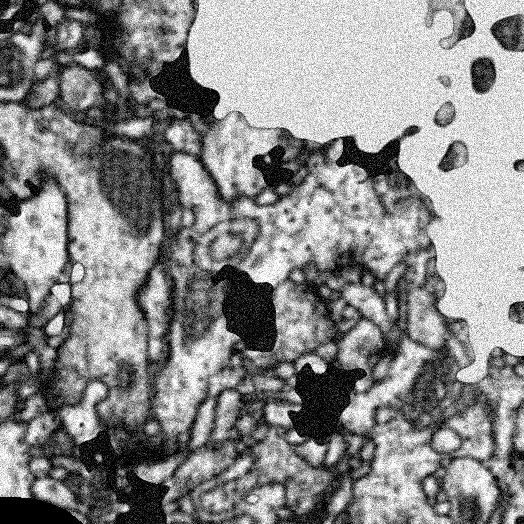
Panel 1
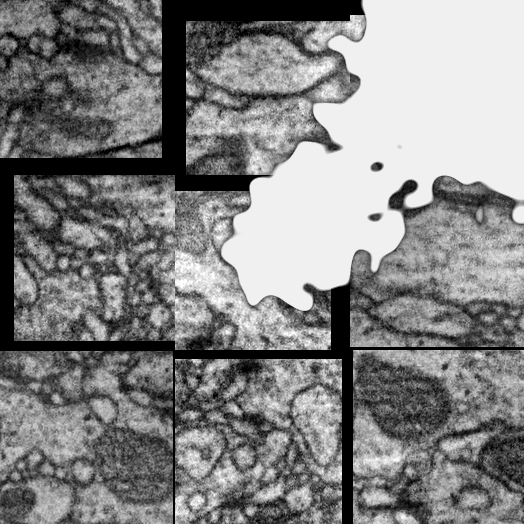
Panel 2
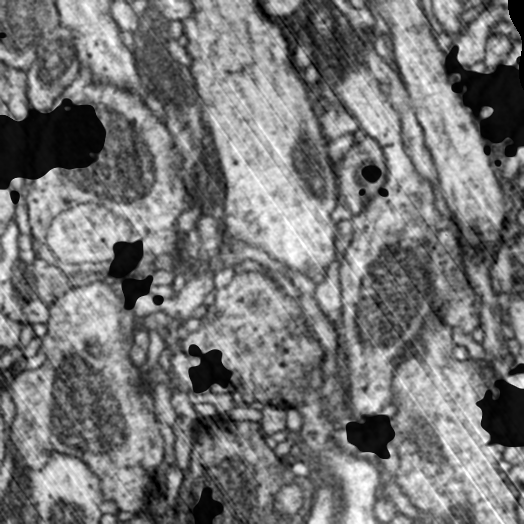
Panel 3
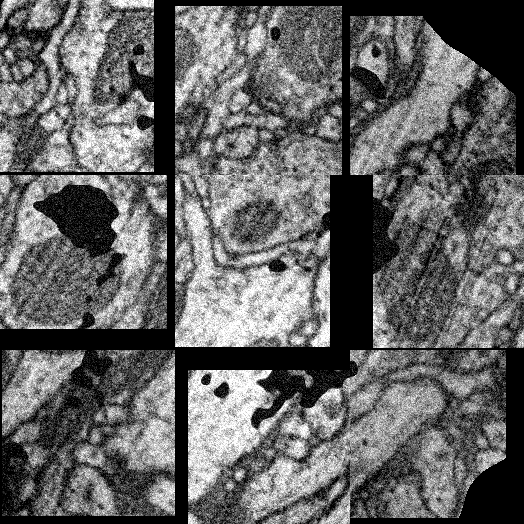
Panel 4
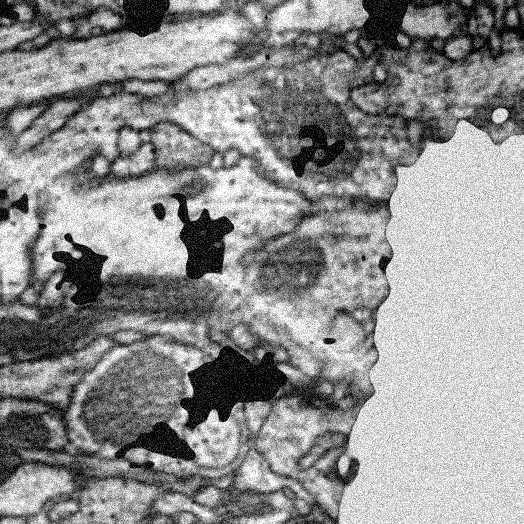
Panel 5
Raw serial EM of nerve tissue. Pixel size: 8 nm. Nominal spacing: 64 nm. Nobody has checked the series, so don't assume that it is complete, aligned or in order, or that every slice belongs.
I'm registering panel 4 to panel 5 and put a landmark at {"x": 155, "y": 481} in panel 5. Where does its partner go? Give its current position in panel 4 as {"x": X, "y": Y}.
{"x": 10, "y": 216}

